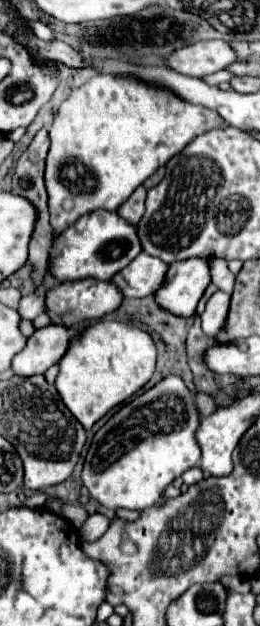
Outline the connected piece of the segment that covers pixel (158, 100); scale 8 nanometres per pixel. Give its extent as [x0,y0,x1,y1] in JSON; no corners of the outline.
[46,75,224,237]

